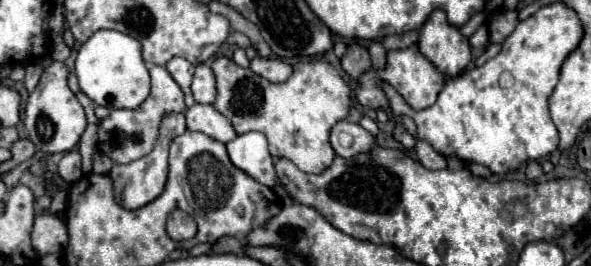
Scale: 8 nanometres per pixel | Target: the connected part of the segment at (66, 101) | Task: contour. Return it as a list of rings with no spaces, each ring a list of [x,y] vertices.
[[[54,61],[48,69],[44,69],[38,87],[28,97],[24,115],[24,125],[26,131],[30,131],[30,141],[36,145],[36,151],[60,153],[60,149],[70,149],[70,145],[78,145],[86,129],[86,115],[68,87],[68,67],[64,63]]]

